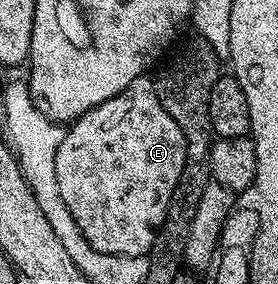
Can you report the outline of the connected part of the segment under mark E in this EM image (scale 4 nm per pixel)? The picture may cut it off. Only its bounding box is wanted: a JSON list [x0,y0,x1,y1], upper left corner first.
[55,76,185,258]

